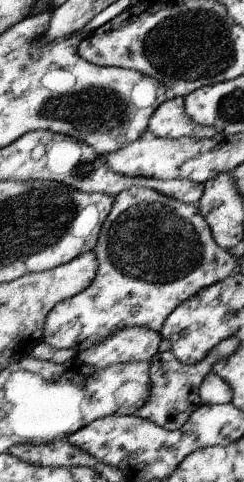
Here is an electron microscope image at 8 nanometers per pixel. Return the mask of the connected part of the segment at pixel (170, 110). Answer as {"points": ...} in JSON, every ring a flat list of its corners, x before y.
{"points":[[183,97,167,99,150,118,147,130,155,134,155,138,178,139,195,137,210,139,219,131,206,127,191,120,186,113,186,103]]}

